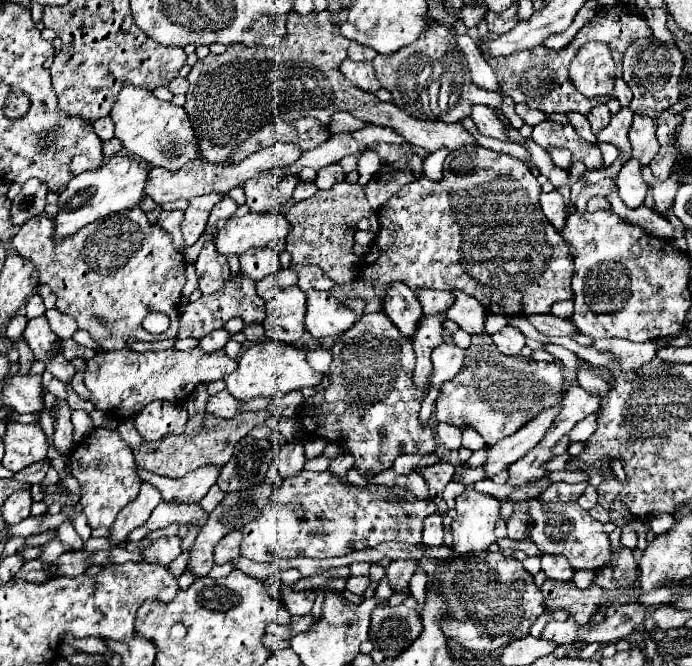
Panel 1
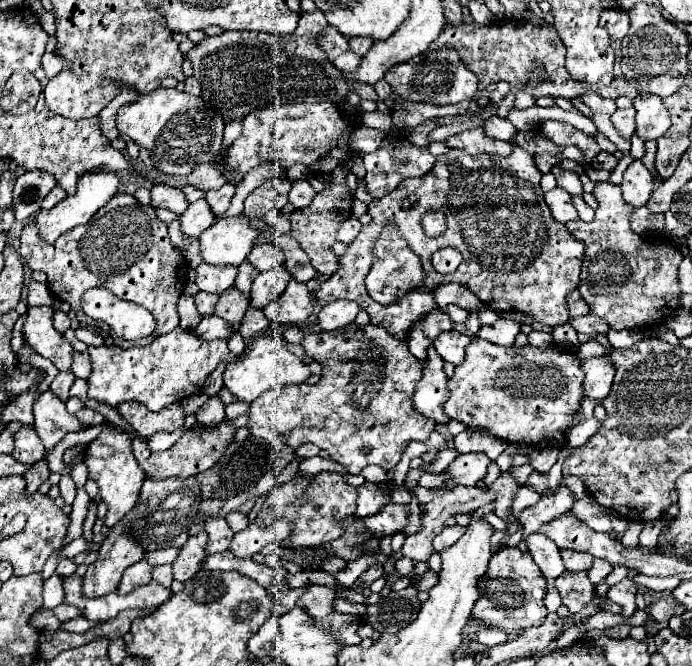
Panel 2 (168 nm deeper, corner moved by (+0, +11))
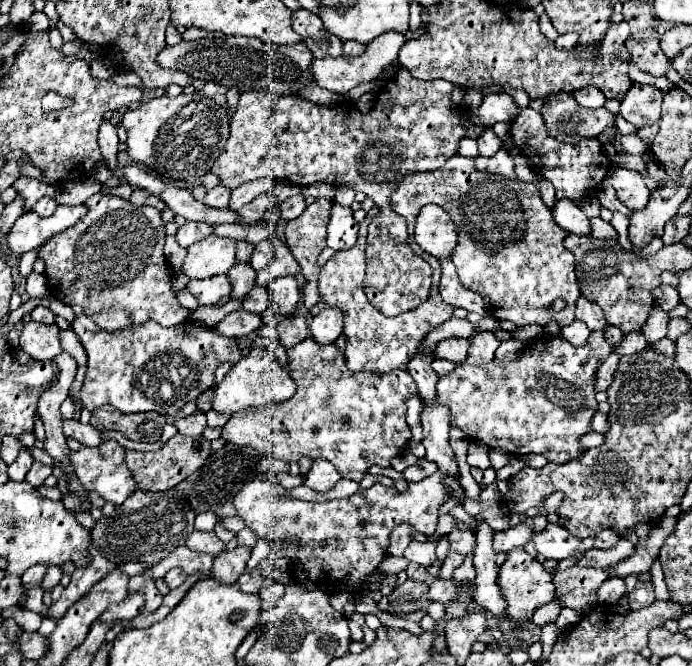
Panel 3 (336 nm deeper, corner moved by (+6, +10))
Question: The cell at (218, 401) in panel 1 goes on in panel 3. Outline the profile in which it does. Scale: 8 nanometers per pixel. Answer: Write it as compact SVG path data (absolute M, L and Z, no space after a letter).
M195 411L189 417L175 423L175 427L179 429L181 435L201 435L205 425L207 423L205 423L205 413L203 411Z

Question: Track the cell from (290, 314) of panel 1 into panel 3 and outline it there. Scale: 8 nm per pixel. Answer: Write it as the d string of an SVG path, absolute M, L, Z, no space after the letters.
M283 277L283 279L275 279L269 285L269 309L271 313L279 313L279 315L293 315L299 301L301 301L301 291L297 287L295 277Z

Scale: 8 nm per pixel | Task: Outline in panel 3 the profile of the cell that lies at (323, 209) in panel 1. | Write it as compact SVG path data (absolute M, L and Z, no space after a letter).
M317 199L315 203L307 205L307 209L297 219L291 219L285 227L285 243L301 265L305 281L319 279L321 269L317 257L325 247L331 207L333 199Z

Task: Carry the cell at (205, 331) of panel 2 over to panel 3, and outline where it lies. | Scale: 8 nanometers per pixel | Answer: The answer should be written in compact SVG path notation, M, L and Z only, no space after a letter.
M237 309L233 313L229 313L227 317L223 317L213 331L223 333L225 337L243 337L249 335L251 331L255 331L261 325L261 315L251 315L245 309Z

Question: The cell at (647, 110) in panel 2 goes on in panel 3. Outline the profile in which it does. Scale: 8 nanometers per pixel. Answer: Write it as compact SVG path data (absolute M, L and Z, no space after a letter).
M631 85L625 99L621 101L621 115L637 129L659 123L661 119L663 93L653 85Z

